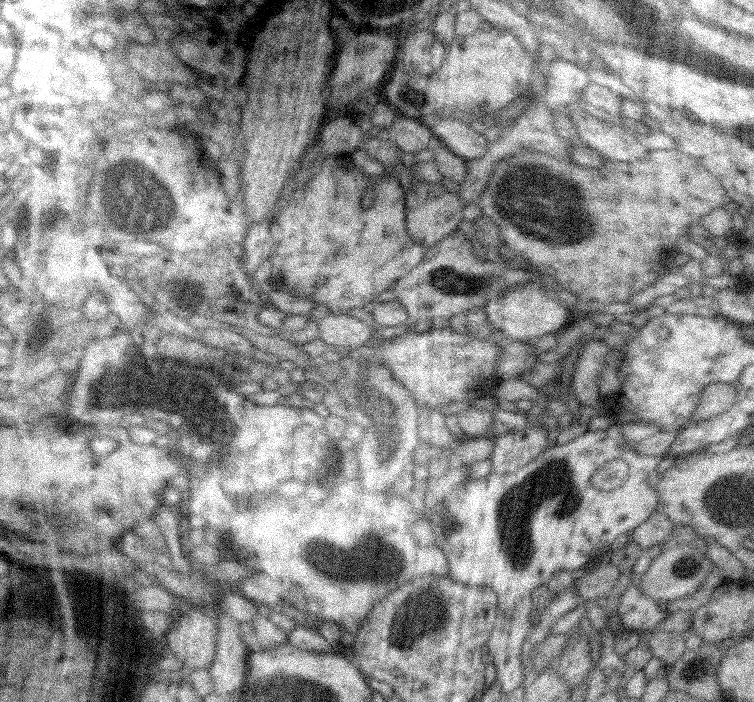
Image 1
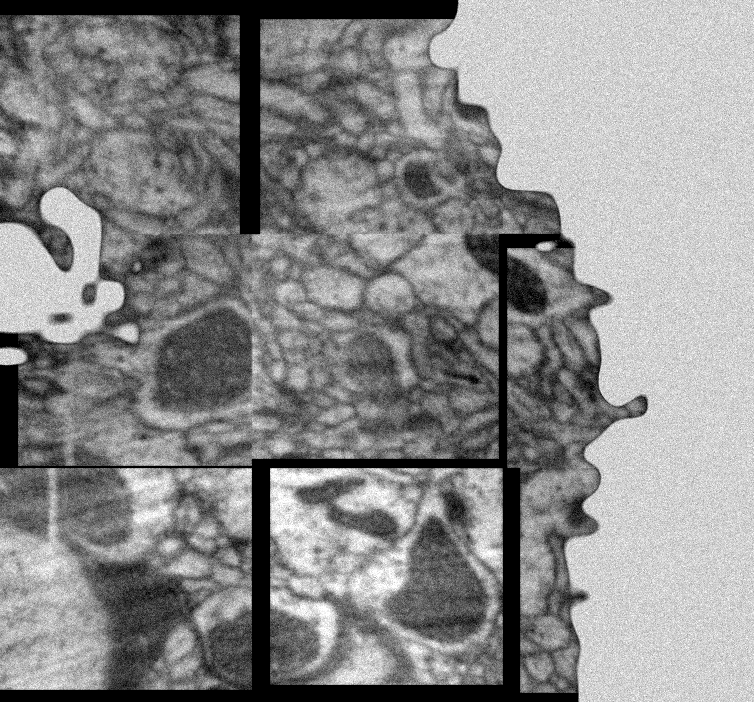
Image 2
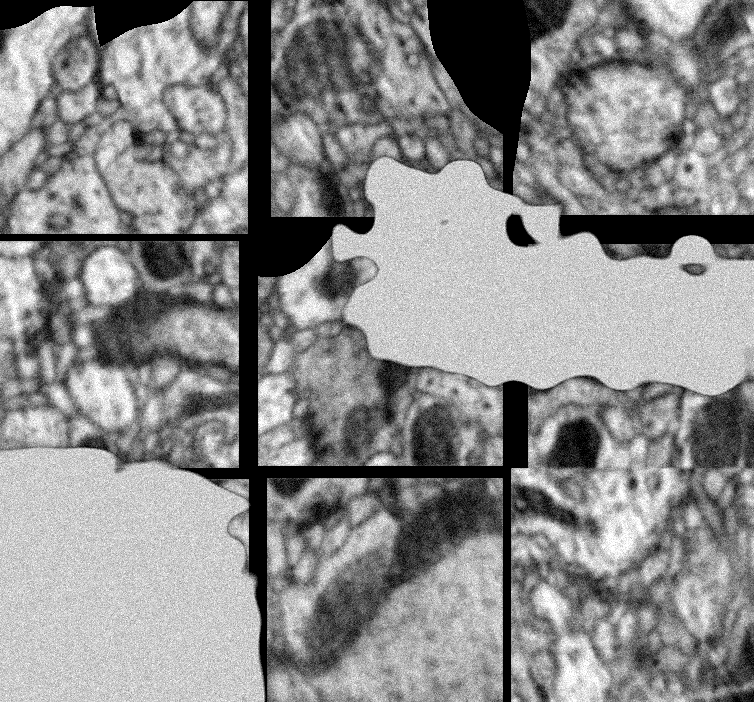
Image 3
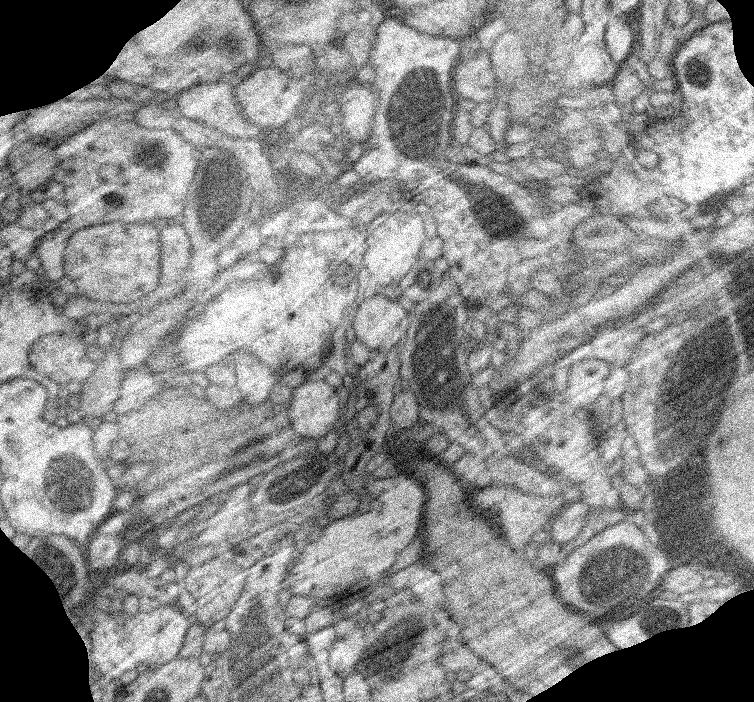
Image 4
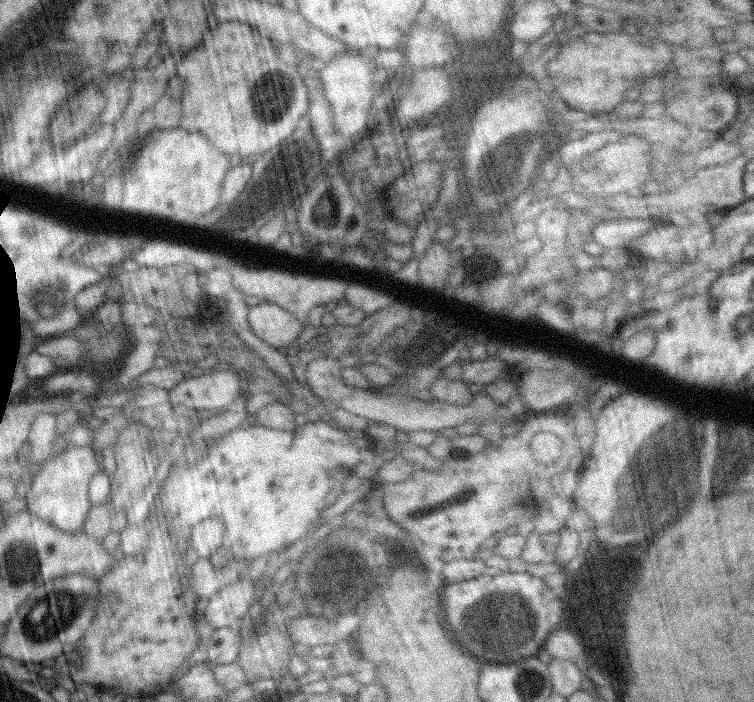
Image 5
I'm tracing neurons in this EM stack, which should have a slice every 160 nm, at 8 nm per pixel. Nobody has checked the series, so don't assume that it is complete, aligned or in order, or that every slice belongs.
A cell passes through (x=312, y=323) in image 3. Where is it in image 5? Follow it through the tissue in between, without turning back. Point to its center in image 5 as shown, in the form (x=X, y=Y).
(x=36, y=287)

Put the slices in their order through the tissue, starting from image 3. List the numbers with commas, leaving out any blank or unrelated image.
3, 4, 5, 2, 1

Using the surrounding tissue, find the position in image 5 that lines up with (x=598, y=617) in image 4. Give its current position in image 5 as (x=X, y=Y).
(x=479, y=639)

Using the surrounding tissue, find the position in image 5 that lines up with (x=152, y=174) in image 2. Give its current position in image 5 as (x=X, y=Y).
(x=588, y=173)

